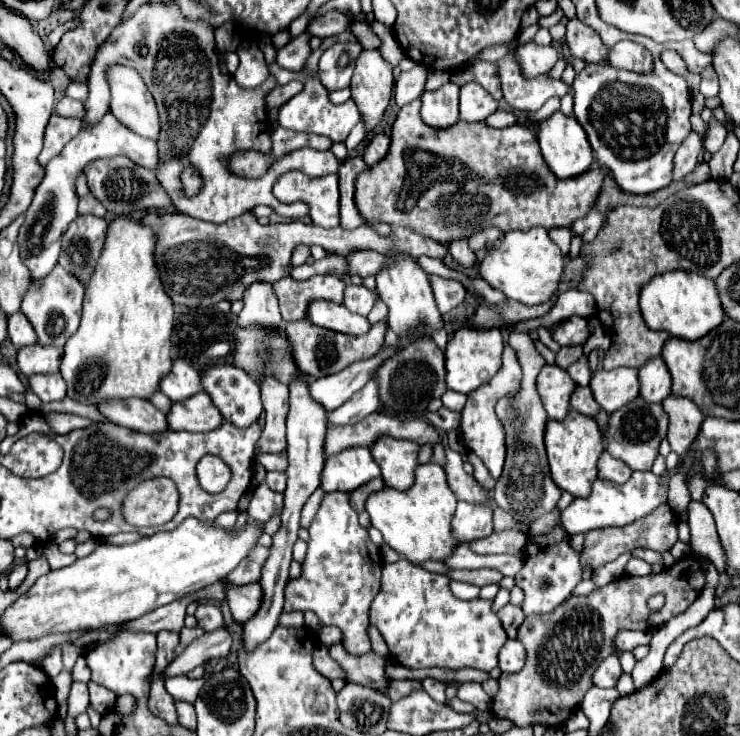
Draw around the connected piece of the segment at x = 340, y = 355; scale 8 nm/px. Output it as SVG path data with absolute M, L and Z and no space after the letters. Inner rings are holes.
M290 321L284 327L284 335L290 343L292 349L292 359L296 367L308 375L310 379L326 377L332 373L338 373L340 369L348 367L352 361L362 361L366 357L372 357L380 351L384 345L384 333L386 333L386 323L376 323L364 337L342 337L342 333L332 333L328 329L320 329L312 321Z

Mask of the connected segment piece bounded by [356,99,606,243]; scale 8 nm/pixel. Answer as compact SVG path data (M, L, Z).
M420 99L404 105L398 113L398 119L392 127L392 145L390 145L390 153L386 155L386 159L382 159L378 165L366 169L364 173L360 173L358 181L356 181L356 205L360 209L360 215L366 221L386 221L388 225L408 225L412 229L416 229L418 233L424 233L428 237L432 237L434 241L440 243L450 243L456 237L470 237L472 233L486 229L490 225L494 225L494 217L500 213L506 213L510 207L522 209L526 213L526 217L534 217L534 225L540 225L544 229L552 229L552 227L570 227L578 217L584 217L592 207L594 201L600 193L600 185L604 179L604 169L600 169L598 165L594 165L588 173L584 173L584 177L574 177L572 181L556 181L556 177L552 177L552 173L548 173L548 165L540 153L540 147L536 145L536 135L528 125L512 125L512 127L504 127L504 129L494 129L488 127L486 123L456 123L452 129L432 129L428 127L422 119L420 119Z

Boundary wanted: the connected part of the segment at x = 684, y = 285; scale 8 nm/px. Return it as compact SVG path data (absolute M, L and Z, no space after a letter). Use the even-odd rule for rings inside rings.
M680 269L654 277L648 285L644 285L640 293L640 309L650 329L668 331L672 337L686 341L698 341L724 321L724 309L718 297L716 283L708 277Z

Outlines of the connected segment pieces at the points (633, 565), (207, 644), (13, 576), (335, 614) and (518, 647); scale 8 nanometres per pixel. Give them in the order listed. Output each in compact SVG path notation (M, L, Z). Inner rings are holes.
M632 557L626 565L626 573L628 575L650 575L652 573L652 565L648 565L644 559Z
M222 627L210 633L204 633L202 637L194 639L182 653L178 653L170 665L164 667L162 677L174 677L174 675L186 675L188 671L192 671L194 667L210 661L210 659L222 659L228 655L232 647L232 637L230 633Z
M27 563L15 566L8 575L8 588L10 590L17 589L25 579L27 572L28 572Z
M328 493L312 519L308 551L302 561L302 575L288 579L284 612L314 611L320 625L334 625L344 635L344 647L354 653L368 653L368 609L380 593L382 555L360 527L358 513L352 509L348 493Z
M508 639L504 643L504 649L500 649L500 659L498 667L502 673L518 673L524 667L526 651L518 639Z

